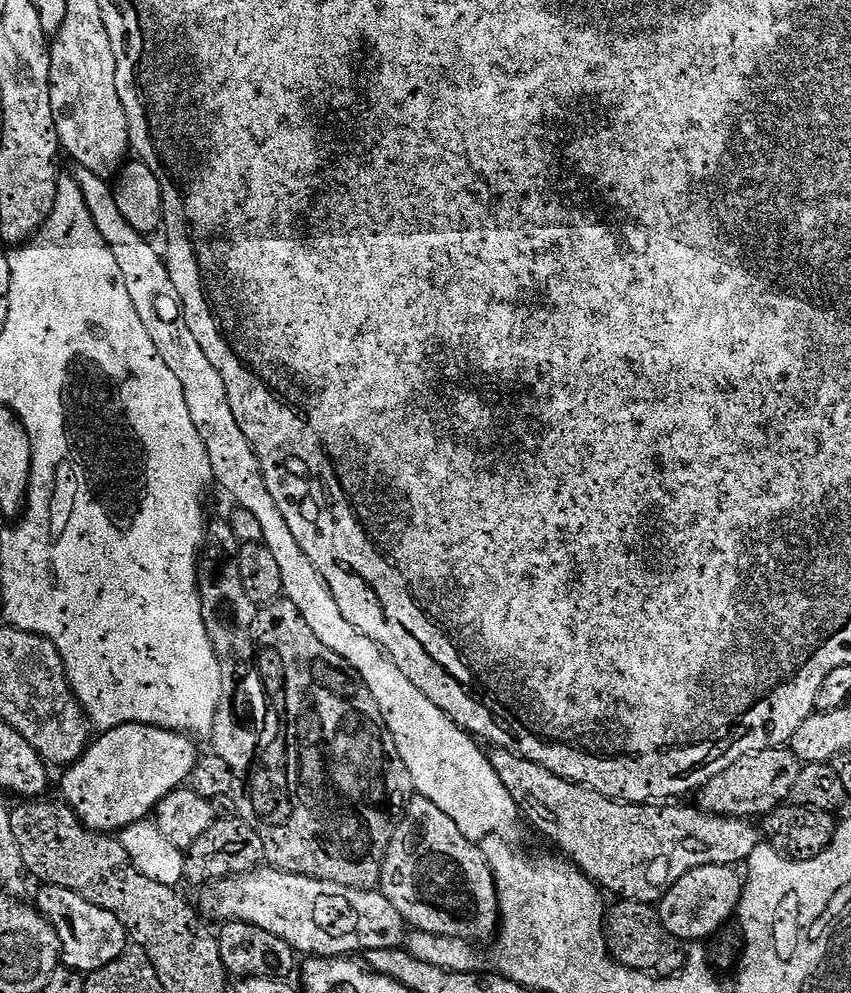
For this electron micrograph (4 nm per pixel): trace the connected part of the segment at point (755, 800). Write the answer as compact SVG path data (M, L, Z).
M773 746L742 754L742 758L734 762L734 766L726 766L722 774L712 776L710 782L699 785L698 807L700 811L709 812L711 816L729 816L739 820L763 818L791 797L801 767L800 759L788 746Z

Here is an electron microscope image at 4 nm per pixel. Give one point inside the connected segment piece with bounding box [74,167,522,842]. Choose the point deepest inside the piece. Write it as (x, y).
(446, 766)

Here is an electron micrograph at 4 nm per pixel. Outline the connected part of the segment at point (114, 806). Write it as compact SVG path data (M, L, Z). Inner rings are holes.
M123 724L101 731L80 759L65 771L68 773L64 776L63 803L76 812L85 827L96 832L116 834L131 824L147 821L162 798L177 791L191 777L198 759L196 744L192 740L195 739L191 735L171 728L155 728L152 724Z

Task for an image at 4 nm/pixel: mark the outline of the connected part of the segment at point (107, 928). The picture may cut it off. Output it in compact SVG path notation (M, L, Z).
M49 884L41 889L34 904L56 927L63 967L73 968L81 974L97 972L102 966L114 962L114 958L118 958L130 947L128 931L122 922L118 922L110 910L102 910L100 903L82 898L74 890L66 890L62 886Z

